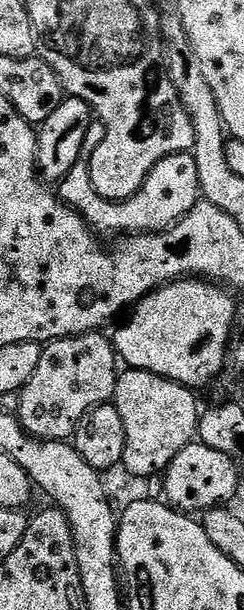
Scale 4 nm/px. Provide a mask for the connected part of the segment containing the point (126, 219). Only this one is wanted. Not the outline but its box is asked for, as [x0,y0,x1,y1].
[59,153,202,235]

